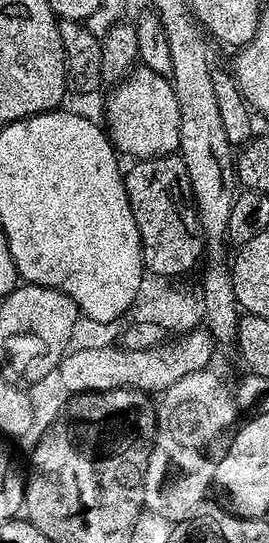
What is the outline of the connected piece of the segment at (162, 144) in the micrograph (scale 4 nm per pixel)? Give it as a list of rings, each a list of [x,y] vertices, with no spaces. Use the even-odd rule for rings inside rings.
[[[140,64],[131,72],[125,74],[109,90],[104,104],[106,133],[121,155],[129,154],[129,159],[143,160],[146,158],[159,158],[161,154],[179,151],[182,112],[178,112],[178,96],[174,92],[171,81],[165,75],[156,74],[150,68]]]

